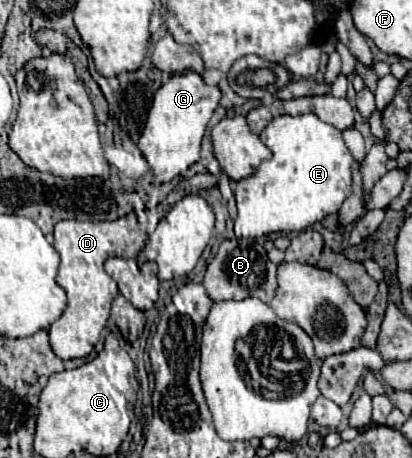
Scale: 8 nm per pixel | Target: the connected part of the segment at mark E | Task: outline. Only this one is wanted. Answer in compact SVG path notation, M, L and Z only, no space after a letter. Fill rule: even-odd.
M315 113L299 117L281 115L273 119L259 137L271 149L273 157L263 161L253 175L241 179L235 185L238 214L234 220L234 233L237 238L256 239L269 233L303 231L305 227L323 221L329 213L339 211L341 203L351 193L351 167L354 159L349 149L345 149L343 133L337 127L321 121Z

